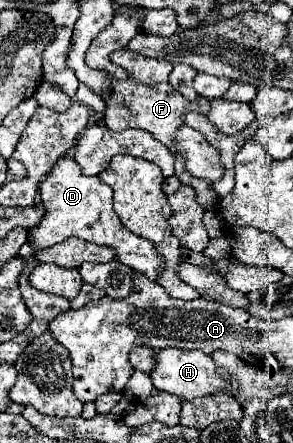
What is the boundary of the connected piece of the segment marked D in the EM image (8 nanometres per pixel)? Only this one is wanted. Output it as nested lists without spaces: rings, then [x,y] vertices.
[[[66,157],[58,159],[58,163],[52,167],[52,171],[46,175],[46,179],[40,185],[40,197],[42,197],[42,205],[46,207],[46,215],[28,235],[28,241],[34,245],[34,249],[52,247],[68,237],[78,237],[88,243],[106,245],[114,249],[116,259],[120,263],[146,275],[148,279],[158,281],[160,271],[164,267],[164,259],[154,247],[154,243],[134,235],[132,231],[122,227],[122,223],[118,223],[118,215],[114,215],[112,209],[110,187],[102,183],[98,177],[82,175],[74,159],[66,159]]]

